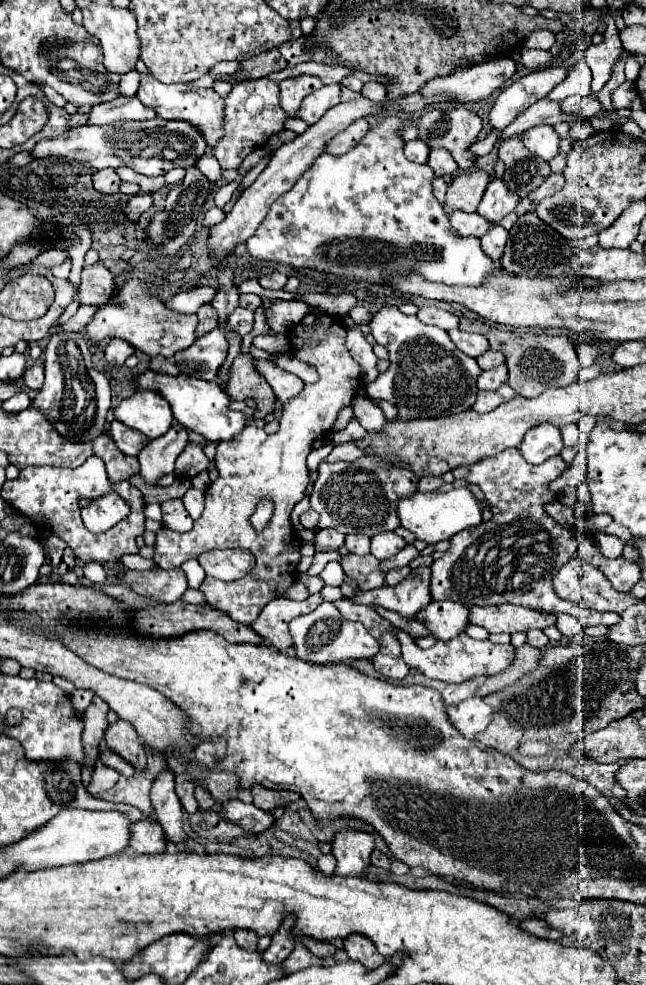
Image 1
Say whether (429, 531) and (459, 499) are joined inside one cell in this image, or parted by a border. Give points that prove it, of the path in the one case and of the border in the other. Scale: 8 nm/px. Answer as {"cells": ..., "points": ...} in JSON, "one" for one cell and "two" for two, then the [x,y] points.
{"cells":"one","points":[[450,517]]}

